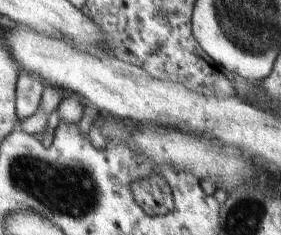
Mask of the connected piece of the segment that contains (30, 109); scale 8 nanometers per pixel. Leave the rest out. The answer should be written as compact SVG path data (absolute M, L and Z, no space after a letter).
M25 70L20 72L16 88L16 110L21 121L37 113L44 86L38 75Z

